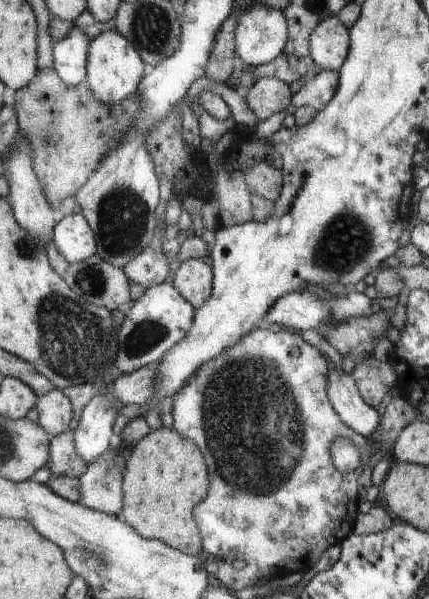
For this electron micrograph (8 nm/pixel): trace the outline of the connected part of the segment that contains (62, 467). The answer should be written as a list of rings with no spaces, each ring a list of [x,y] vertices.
[[[70,429],[62,436],[52,437],[51,461],[48,466],[56,476],[68,475],[79,479],[84,474],[87,464],[74,450],[74,431]]]

